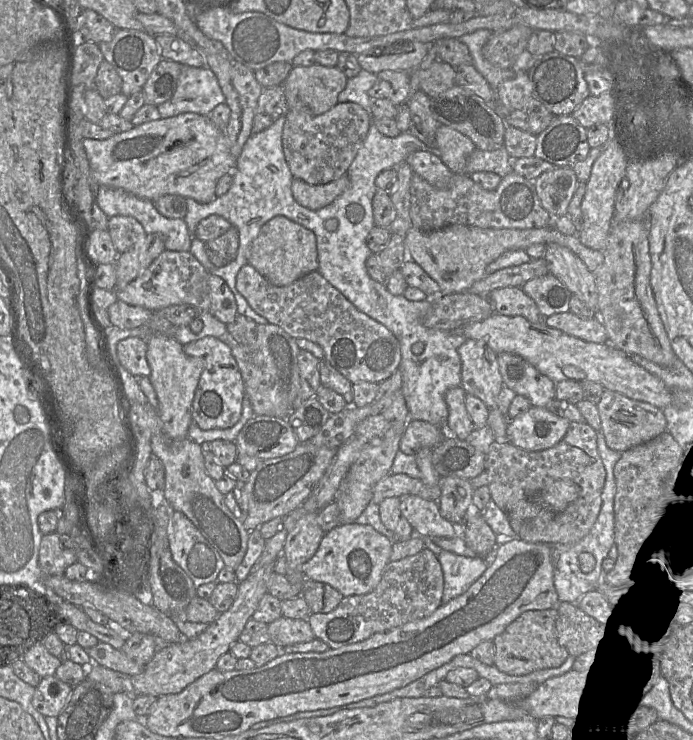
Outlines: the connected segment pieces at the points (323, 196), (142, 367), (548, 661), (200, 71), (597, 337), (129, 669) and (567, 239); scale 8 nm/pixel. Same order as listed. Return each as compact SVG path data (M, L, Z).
M342 175L339 179L324 185L311 185L294 178L292 194L296 202L310 210L319 210L332 203L349 186L349 178Z
M127 337L117 344L117 356L122 366L136 377L150 376L146 338Z
M557 608L529 610L518 616L492 641L495 646L494 665L510 675L524 675L536 670L560 666L569 655L557 639Z
M182 65L173 96L157 109L163 119L187 112L208 116L222 103L225 95L210 68Z
M568 311L548 316L543 322L551 328L588 342L609 343L605 326L598 315L581 318Z
M99 642L94 647L86 650L92 659L92 663L99 664L129 676L142 673L146 666L137 663L122 652L122 650L116 649L105 642Z
M454 224L430 232L420 231L412 226L407 231L404 238L404 244L408 256L407 259L415 261L433 280L438 283L441 295L468 291L476 281L486 276L486 267L507 251L525 250L533 244L550 243L556 243L571 250L582 260L591 272L595 272L604 261L603 251L586 247L580 242L577 235L565 235L558 231L553 225L531 229L494 229Z

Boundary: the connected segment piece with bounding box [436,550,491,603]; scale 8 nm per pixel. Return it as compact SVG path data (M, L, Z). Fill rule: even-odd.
M442 550L437 559L442 567L444 588L442 603L463 594L485 572L491 557L467 557Z

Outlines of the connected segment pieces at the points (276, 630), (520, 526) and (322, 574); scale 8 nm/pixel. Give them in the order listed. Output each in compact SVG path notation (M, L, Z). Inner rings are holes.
M284 616L268 624L268 634L270 641L281 649L315 638L307 619L291 619Z
M570 422L564 438L555 446L541 451L527 451L510 442L494 441L486 453L485 470L491 499L508 515L516 536L527 542L573 544L588 534L599 513L606 471L597 449L596 430L586 422ZM561 479L570 479L579 486L578 497L563 511L556 512L547 503L549 488Z
M356 522L341 524L324 534L315 554L302 565L302 571L306 579L329 584L343 597L367 594L378 585L385 566L390 562L393 541L395 540L388 539L370 525L361 525Z

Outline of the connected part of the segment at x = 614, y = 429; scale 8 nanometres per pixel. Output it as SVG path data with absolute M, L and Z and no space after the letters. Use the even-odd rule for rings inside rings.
M604 389L596 406L601 420L601 431L610 449L623 452L653 439L666 430L666 418L663 409L648 402L630 398L622 393Z

